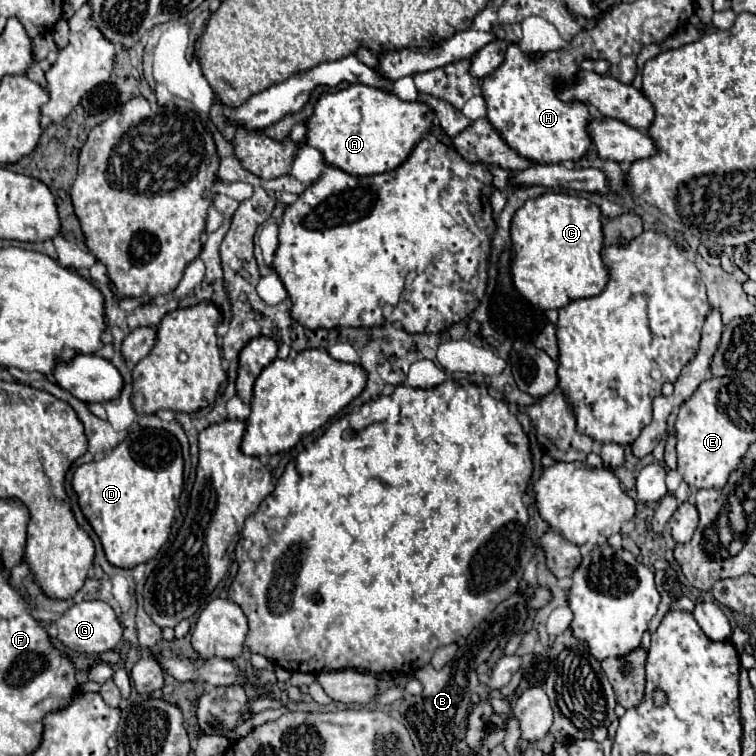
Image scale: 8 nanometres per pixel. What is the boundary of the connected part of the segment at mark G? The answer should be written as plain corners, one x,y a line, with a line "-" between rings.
80,602
70,606
60,618
56,618
52,622
52,626
56,626
58,634
56,638
74,652
80,654
102,654
108,652
112,648
116,648
116,644
122,640
122,626
114,616
114,610
106,604
106,602

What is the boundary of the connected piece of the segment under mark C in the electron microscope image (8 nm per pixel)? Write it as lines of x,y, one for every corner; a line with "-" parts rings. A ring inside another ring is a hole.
548,192
524,202
524,206
516,210
510,228
512,284
520,292
520,296
540,310
554,310
566,306
568,300
600,294
600,290
604,290
604,282
608,282
608,272
604,270
604,262
600,262
600,246
604,244
600,238
600,226
600,208
580,196

